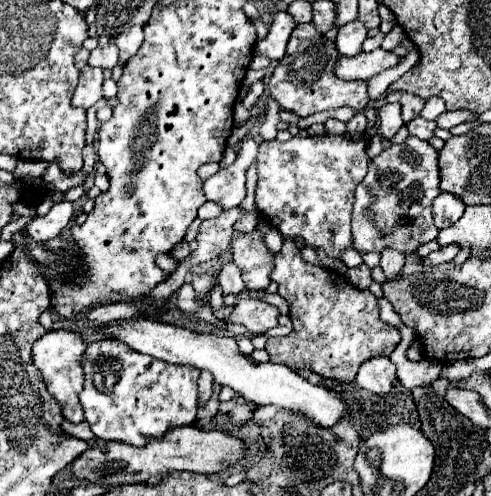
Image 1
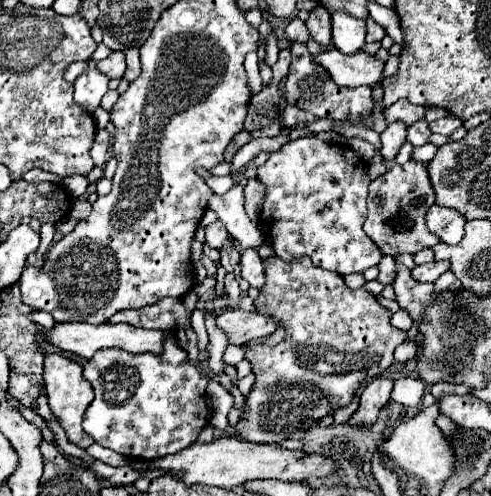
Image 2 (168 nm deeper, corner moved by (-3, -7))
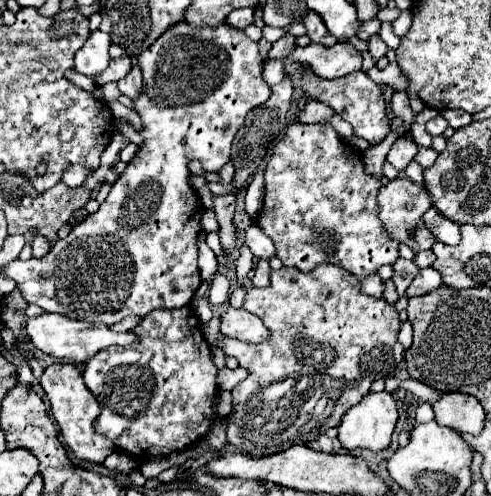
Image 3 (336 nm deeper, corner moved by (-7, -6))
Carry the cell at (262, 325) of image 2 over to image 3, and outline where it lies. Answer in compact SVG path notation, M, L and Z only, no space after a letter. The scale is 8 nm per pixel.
M227 308L221 316L221 334L229 336L229 338L237 338L243 342L251 342L251 344L259 344L263 340L267 340L267 336L271 334L263 322L247 312L247 310L237 310L237 308Z

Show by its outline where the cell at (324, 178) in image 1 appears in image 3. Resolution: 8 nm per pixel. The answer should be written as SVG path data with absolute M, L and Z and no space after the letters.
M295 122L285 130L283 138L275 146L273 156L267 162L265 198L263 208L257 214L257 224L273 240L277 258L281 258L283 266L293 266L303 272L309 272L317 264L331 262L355 274L357 278L365 278L373 274L379 266L395 264L397 260L399 244L389 238L381 220L377 218L377 192L381 186L381 180L365 172L359 150L339 140L331 124Z

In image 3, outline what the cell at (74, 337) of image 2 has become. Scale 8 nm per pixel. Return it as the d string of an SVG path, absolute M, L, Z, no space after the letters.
M45 312L43 316L37 318L29 318L25 332L29 336L29 340L45 354L55 356L59 360L71 360L75 364L79 362L87 362L91 356L95 356L99 350L109 348L113 344L117 346L129 346L131 342L137 342L139 336L133 330L127 332L113 332L109 326L103 324L91 324L91 322L79 322L79 320L71 320L67 316L59 316L53 312Z

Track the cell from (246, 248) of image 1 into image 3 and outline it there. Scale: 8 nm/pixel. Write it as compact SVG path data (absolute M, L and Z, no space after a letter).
M261 258L261 260L257 262L257 268L255 268L255 276L253 276L253 286L257 286L257 288L269 286L269 274L271 274L269 262Z

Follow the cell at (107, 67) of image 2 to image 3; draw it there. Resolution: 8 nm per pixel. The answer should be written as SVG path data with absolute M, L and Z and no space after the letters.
M121 56L121 58L113 58L109 68L97 76L97 84L107 84L107 82L119 82L123 76L127 76L127 72L131 70L133 62L131 56Z

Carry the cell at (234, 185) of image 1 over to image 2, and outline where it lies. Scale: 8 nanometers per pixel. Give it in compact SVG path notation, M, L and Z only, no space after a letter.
M235 185L225 195L213 195L207 203L219 217L219 221L227 227L229 235L243 247L243 249L259 249L263 245L263 231L261 227L251 221L243 209L243 187Z

